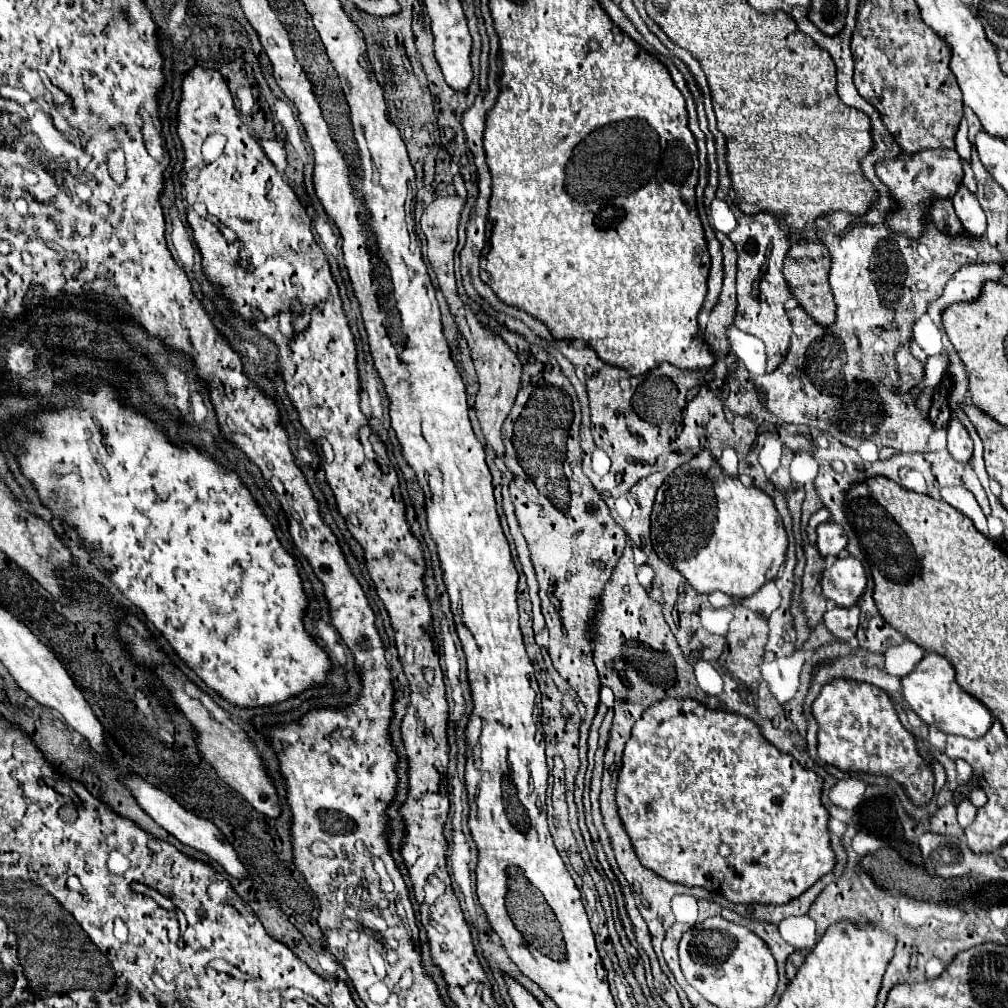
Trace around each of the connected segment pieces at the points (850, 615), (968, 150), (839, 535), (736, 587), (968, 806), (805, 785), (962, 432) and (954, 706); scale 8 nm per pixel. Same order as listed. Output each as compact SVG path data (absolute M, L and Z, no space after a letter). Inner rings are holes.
M834 607L834 609L826 611L822 621L824 621L828 633L832 633L836 639L846 643L846 641L850 641L856 635L858 615L860 615L858 607L848 607L848 609Z
M962 119L960 123L960 129L956 133L956 151L962 159L970 161L970 155L972 155L972 143L970 143L970 137L968 137L968 121Z
M836 523L818 525L816 535L818 535L816 537L816 547L818 547L822 557L828 557L828 555L836 557L846 547L846 541L848 541L842 527L836 525Z
M700 451L690 463L680 465L672 475L666 477L666 481L656 493L650 519L652 519L650 539L656 555L664 563L678 569L680 575L698 593L722 591L736 599L750 597L764 583L772 581L780 565L784 563L788 539L772 499L756 487L742 485L738 477L724 475L720 465L708 451Z
M962 801L958 805L958 823L960 823L960 827L962 829L968 827L974 821L974 817L976 817L976 807L970 801Z
M662 699L654 703L650 709L642 713L642 717L636 721L632 729L632 737L626 743L624 755L622 755L622 769L618 773L616 783L616 807L618 817L630 835L632 847L640 859L640 863L666 881L682 883L686 887L702 887L706 891L720 893L732 903L786 903L796 897L800 897L808 887L812 887L822 875L832 871L836 857L830 847L830 835L828 835L828 811L820 803L820 791L822 791L822 779L810 771L798 765L798 761L786 753L780 753L772 743L764 739L764 735L758 731L758 727L736 713L724 713L724 711L712 711L704 703L696 699ZM720 845L730 847L730 855L720 855Z
M958 419L950 421L948 425L948 453L964 463L968 463L972 457L972 439Z
M926 653L918 667L910 675L902 677L902 693L910 709L926 725L934 725L944 733L976 739L982 737L992 725L992 713L956 683L954 667L938 653Z

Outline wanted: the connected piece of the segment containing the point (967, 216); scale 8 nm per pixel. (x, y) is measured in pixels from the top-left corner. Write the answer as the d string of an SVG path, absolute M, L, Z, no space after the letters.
M960 185L958 193L952 197L952 203L954 203L956 215L962 221L964 229L972 237L982 237L982 233L986 231L986 217L984 217L984 211L982 211L976 195L970 193L966 189L966 185Z

